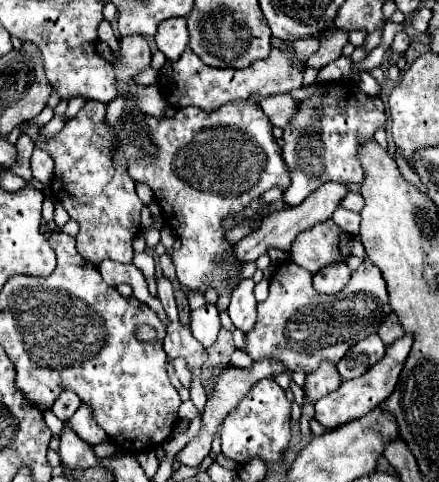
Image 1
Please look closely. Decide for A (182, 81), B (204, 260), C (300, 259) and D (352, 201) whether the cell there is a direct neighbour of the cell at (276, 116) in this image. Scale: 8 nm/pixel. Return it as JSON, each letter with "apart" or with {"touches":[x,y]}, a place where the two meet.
{"A":{"touches":[269,95]},"B":{"touches":[263,111]},"C":"apart","D":"apart"}

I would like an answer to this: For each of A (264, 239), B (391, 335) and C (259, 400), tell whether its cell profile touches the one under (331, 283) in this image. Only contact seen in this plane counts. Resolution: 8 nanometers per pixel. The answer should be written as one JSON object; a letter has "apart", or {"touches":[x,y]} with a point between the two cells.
{"A":"apart","B":"apart","C":"apart"}

